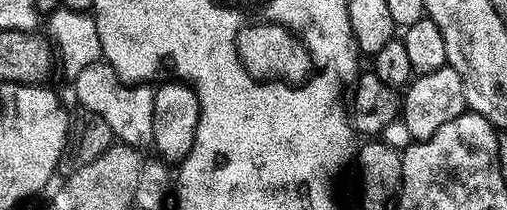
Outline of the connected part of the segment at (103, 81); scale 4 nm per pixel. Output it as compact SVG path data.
M99 61L80 69L80 73L72 81L72 87L74 87L75 97L78 98L77 106L96 113L96 117L101 117L108 124L108 129L112 129L117 142L127 143L130 147L139 149L149 148L153 144L153 86L123 83L109 63Z

